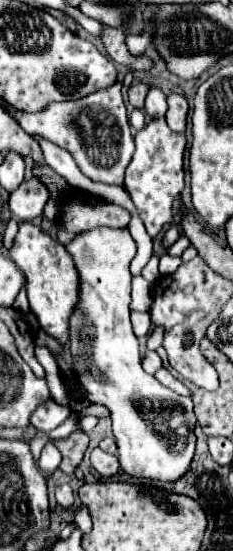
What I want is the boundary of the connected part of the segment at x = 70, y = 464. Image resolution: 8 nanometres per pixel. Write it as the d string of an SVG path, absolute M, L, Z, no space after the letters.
M75 430L73 434L69 434L65 440L55 442L57 450L63 454L63 462L61 462L61 470L65 474L73 474L75 468L79 466L79 462L83 460L83 454L87 450L89 444L89 436L83 430Z

